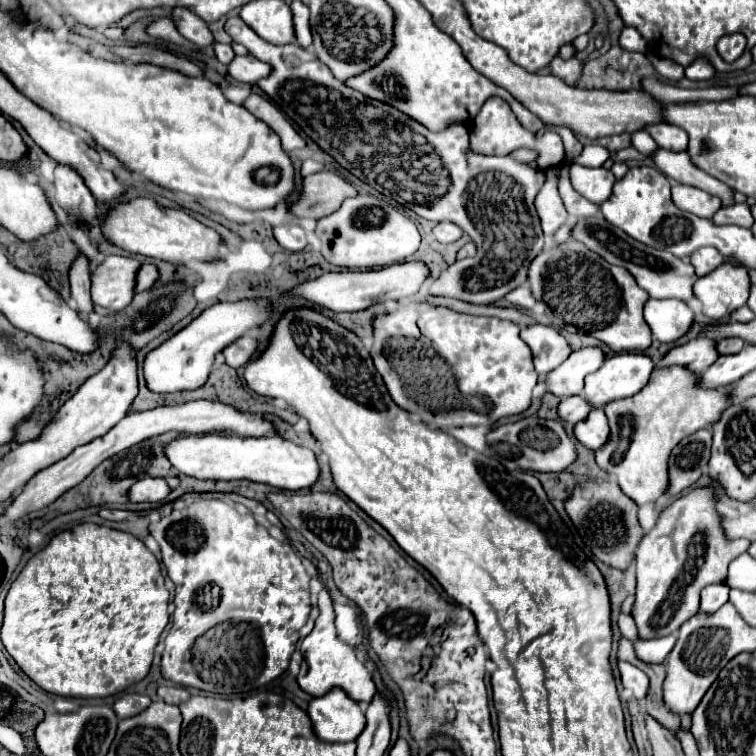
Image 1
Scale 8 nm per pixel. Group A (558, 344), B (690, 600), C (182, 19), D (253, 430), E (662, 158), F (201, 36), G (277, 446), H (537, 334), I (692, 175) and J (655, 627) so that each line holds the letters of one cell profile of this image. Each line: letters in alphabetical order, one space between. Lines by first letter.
A H
B J
C F
D
E I
G

